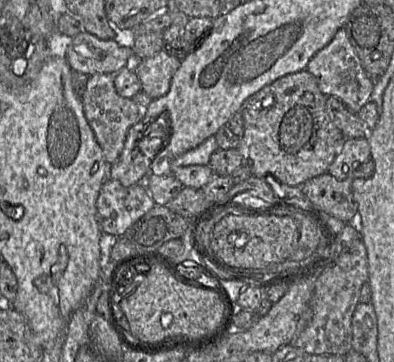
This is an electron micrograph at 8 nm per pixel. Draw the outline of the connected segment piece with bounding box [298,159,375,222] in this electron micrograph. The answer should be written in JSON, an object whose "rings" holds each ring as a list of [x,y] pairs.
{"rings":[[[372,159],[361,164],[345,180],[337,180],[329,173],[314,177],[298,186],[310,200],[313,207],[305,210],[320,216],[320,212],[349,222],[358,214],[358,206],[352,194],[352,184],[356,179],[372,176],[375,165]]]}

